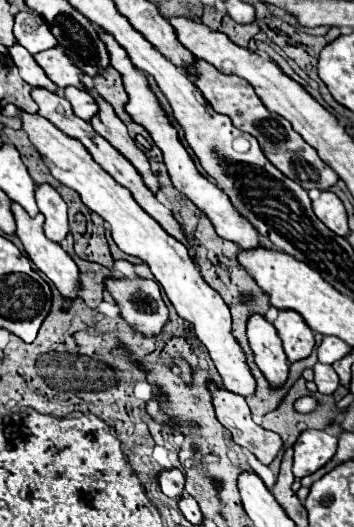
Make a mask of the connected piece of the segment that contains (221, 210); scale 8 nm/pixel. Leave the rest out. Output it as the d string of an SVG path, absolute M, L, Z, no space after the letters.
M100 30L100 40L104 40L104 46L108 48L110 64L120 72L122 82L124 82L124 88L126 88L126 94L128 94L128 98L130 98L128 104L126 104L126 112L130 114L130 118L132 118L136 124L140 124L142 128L148 130L148 134L152 136L154 144L162 150L162 154L164 154L164 164L166 164L166 168L168 168L168 174L170 174L170 178L172 178L174 188L180 190L182 194L186 194L200 210L206 212L206 216L208 216L210 222L214 224L214 228L216 228L216 232L218 232L220 238L230 240L230 242L236 242L236 244L238 244L240 248L244 248L244 250L262 246L256 228L232 206L232 202L228 200L228 196L224 196L224 192L222 192L216 184L212 184L210 180L206 180L206 178L196 170L196 166L194 166L190 154L186 152L186 148L182 146L182 142L180 142L180 138L178 138L176 128L170 124L170 120L168 120L164 108L160 106L158 98L156 98L154 92L150 90L146 74L140 72L140 70L130 62L130 58L128 58L128 54L124 52L124 48L120 48L120 44L118 44L108 32Z

